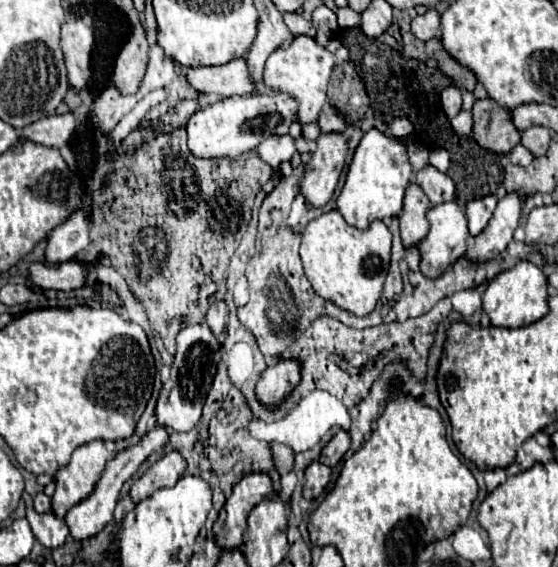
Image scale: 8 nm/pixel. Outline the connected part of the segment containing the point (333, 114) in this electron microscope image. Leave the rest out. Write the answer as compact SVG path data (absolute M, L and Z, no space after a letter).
M330 107L324 114L320 114L317 124L321 133L344 132L351 126L333 107Z

